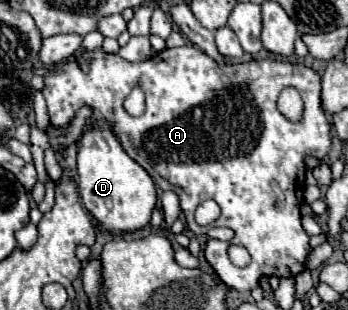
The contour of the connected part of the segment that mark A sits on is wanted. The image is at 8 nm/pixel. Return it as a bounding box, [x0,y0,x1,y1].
[34,45,330,291]

